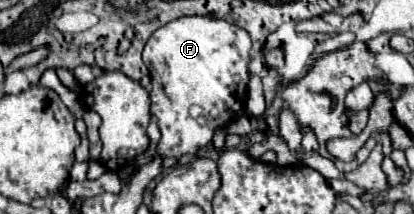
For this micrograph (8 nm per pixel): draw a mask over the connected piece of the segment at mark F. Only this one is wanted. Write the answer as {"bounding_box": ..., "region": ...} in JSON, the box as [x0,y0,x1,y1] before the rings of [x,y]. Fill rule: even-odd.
{"bounding_box":[144,16,252,158],"region":[[[180,16],[164,24],[150,36],[150,40],[144,46],[144,62],[152,72],[154,90],[150,92],[150,98],[152,98],[152,114],[158,116],[158,126],[162,132],[162,138],[158,142],[158,154],[162,158],[166,156],[180,158],[184,154],[194,154],[212,140],[216,128],[224,128],[226,124],[244,114],[246,86],[250,80],[248,74],[250,46],[252,42],[244,28],[214,16]],[[192,104],[202,106],[200,122],[192,120],[188,114],[188,108]]]}

